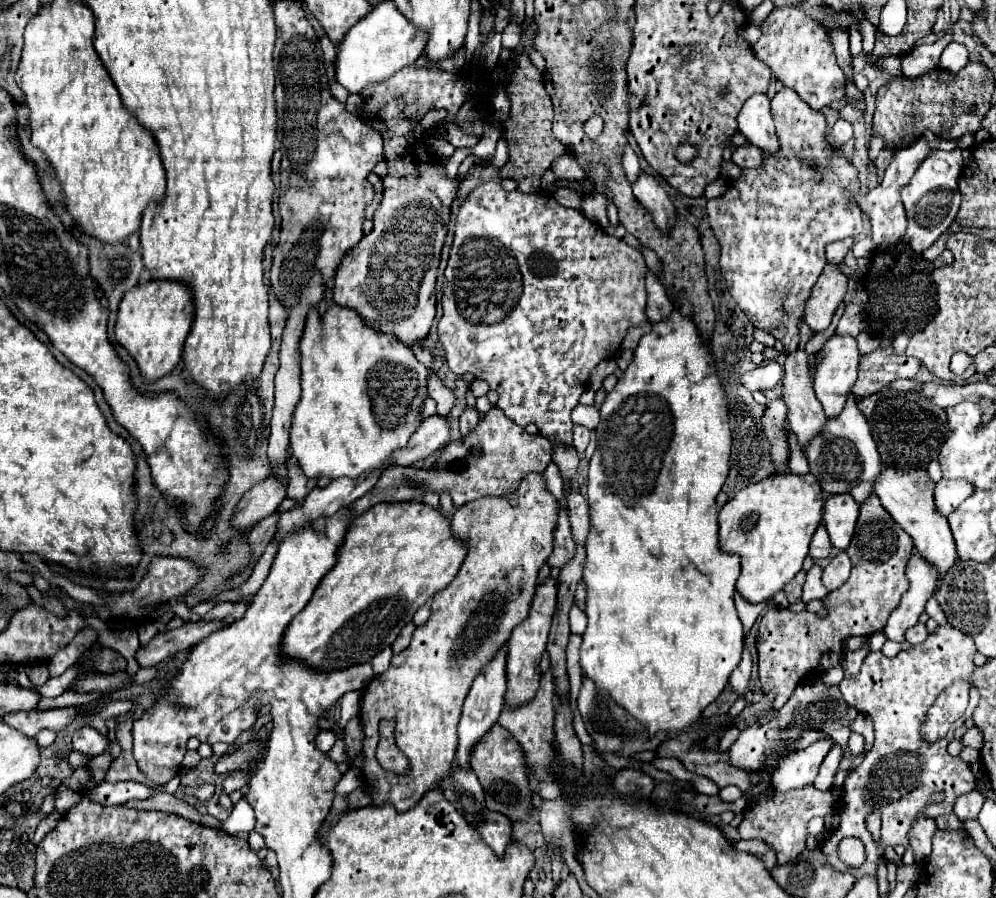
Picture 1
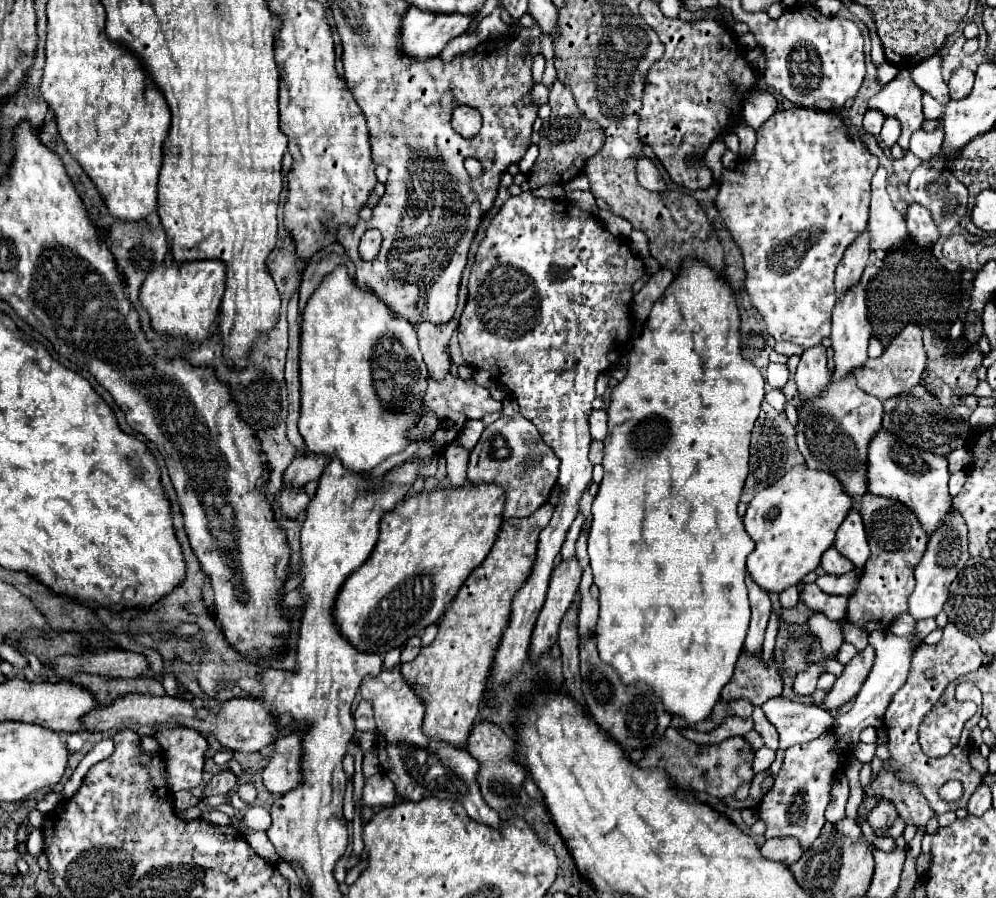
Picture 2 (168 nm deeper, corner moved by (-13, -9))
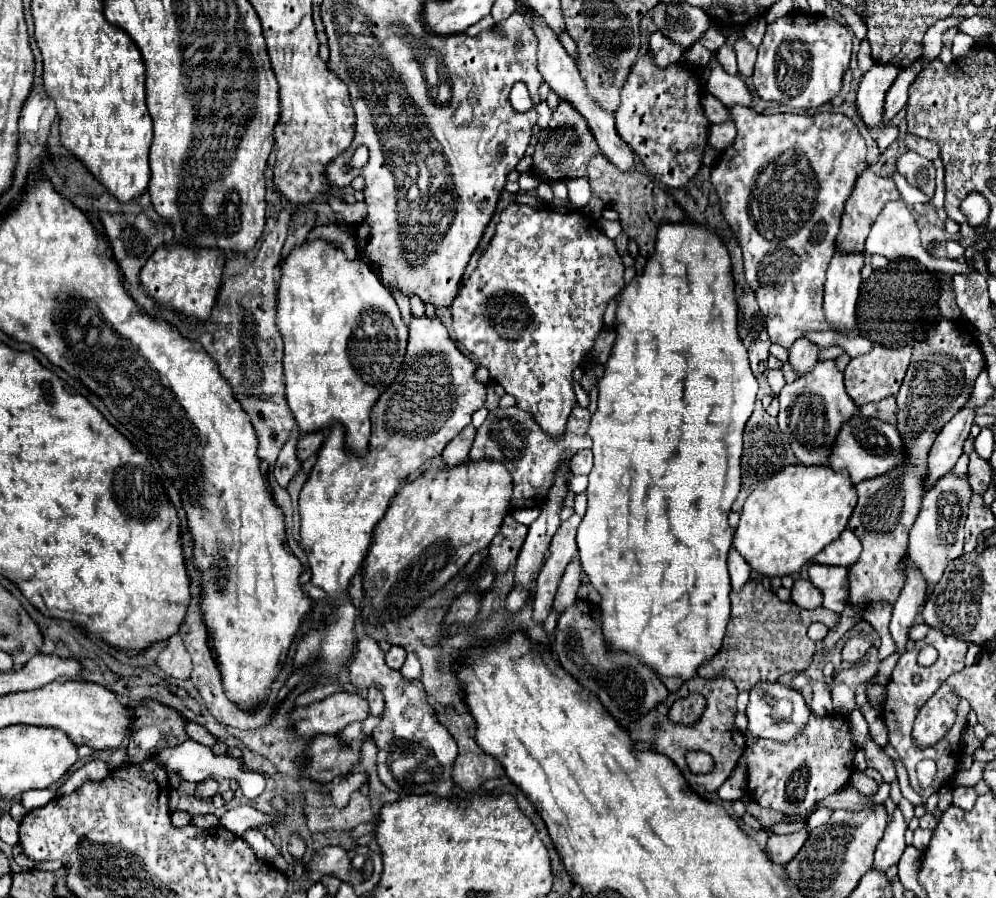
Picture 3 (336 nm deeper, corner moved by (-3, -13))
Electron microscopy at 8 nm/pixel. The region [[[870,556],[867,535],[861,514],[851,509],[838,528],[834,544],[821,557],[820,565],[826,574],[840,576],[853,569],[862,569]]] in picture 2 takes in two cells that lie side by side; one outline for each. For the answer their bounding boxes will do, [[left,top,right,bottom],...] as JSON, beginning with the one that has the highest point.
[[832,508,870,570],[820,548,856,576]]

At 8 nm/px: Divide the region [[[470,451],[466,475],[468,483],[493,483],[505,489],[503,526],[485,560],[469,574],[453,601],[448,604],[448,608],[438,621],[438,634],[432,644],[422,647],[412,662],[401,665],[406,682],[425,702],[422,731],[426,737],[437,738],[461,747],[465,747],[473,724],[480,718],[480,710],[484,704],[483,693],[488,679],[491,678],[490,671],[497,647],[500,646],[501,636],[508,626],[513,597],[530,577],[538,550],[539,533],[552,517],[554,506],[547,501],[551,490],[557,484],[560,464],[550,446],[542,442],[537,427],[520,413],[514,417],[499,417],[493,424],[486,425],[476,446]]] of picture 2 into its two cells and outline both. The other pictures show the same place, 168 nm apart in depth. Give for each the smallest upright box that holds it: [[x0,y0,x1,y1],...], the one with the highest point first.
[[466,413,560,519],[401,502,554,747]]

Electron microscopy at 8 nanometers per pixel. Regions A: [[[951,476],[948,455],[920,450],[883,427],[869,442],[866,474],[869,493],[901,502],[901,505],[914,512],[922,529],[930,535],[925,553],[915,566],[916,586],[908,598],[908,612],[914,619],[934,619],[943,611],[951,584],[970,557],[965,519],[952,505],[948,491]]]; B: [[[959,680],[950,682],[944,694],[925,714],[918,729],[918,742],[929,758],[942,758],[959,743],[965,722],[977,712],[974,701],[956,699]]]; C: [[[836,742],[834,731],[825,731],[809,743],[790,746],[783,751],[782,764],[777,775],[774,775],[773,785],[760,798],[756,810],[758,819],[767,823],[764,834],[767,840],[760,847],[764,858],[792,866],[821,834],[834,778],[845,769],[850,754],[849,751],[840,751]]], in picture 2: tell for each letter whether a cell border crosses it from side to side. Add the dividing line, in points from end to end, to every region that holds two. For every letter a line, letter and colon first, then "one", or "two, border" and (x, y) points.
A: two, border (951, 504), (947, 515), (939, 527), (930, 535)
B: one
C: two, border (767, 839), (792, 836), (804, 849)

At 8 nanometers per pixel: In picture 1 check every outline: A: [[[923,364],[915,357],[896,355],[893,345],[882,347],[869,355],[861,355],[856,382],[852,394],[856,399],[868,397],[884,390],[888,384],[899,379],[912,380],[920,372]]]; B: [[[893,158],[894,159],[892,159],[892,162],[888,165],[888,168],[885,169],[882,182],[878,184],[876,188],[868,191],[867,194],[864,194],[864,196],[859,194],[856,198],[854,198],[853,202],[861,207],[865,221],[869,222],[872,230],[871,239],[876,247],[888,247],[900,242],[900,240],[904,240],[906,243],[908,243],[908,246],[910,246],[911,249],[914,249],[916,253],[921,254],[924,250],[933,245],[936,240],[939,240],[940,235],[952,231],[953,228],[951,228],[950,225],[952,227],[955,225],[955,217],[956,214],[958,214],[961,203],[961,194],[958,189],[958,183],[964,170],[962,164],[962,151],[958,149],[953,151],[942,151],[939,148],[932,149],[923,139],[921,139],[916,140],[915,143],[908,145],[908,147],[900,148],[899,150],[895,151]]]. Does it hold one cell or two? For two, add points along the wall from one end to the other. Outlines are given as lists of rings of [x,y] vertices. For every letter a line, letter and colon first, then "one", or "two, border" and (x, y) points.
A: one
B: two, border (933, 149), (900, 190), (900, 198), (906, 218), (903, 239)

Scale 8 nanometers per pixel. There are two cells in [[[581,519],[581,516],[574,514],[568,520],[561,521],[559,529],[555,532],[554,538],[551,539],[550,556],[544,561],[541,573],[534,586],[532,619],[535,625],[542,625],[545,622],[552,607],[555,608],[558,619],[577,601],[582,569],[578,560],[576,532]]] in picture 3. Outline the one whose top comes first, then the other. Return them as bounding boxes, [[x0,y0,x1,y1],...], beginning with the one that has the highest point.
[[532,514,581,625],[553,557,582,619]]

